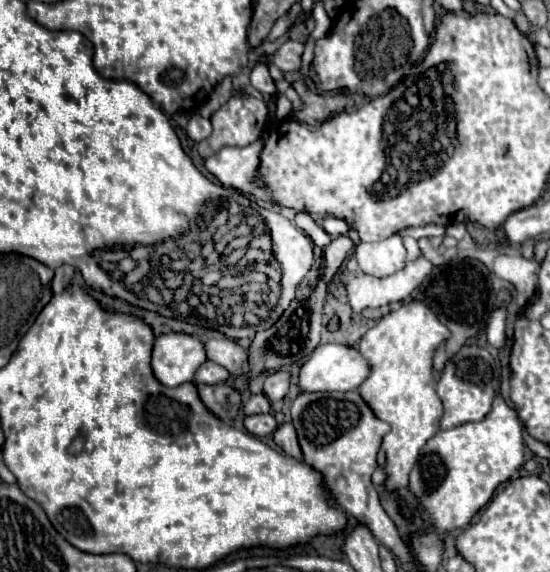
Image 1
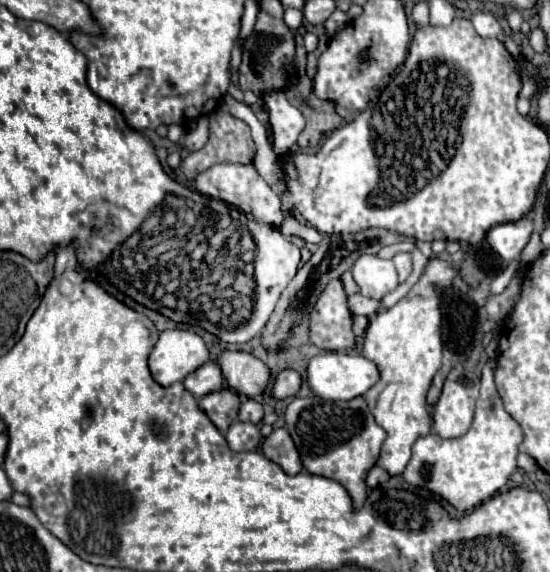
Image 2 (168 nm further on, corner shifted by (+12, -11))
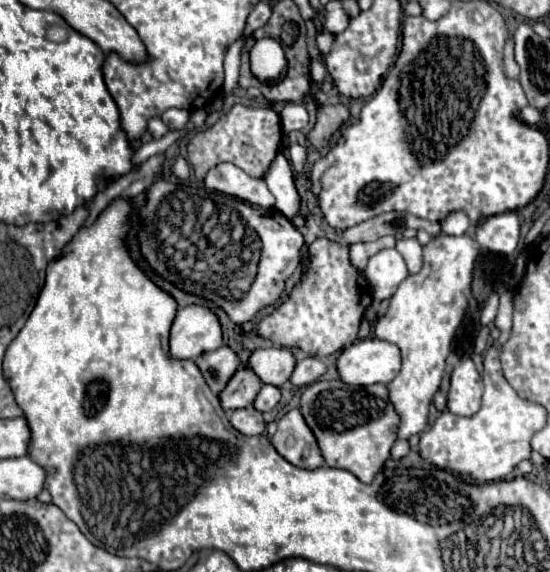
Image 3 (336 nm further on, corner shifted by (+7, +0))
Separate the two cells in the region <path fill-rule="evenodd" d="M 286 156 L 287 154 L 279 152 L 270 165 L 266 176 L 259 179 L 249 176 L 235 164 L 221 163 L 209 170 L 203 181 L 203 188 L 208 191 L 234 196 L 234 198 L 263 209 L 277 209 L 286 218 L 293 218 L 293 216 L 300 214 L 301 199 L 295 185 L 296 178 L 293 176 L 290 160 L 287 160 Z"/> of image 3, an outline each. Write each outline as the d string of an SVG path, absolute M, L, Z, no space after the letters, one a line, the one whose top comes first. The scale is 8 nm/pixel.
M279 152L269 167L264 180L276 199L274 209L282 212L286 218L300 214L301 199L295 185L292 166L287 154Z
M221 163L209 170L203 181L208 191L234 196L263 209L274 209L276 199L264 178L253 178L235 164Z

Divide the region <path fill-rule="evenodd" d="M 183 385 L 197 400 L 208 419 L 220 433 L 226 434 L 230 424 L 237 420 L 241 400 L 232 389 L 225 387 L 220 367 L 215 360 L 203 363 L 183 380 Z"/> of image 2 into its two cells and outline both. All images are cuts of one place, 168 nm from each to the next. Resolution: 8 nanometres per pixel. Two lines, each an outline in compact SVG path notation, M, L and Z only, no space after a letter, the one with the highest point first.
M215 360L204 362L203 366L187 375L183 380L183 385L194 395L196 400L225 387L222 371Z
M227 387L197 399L197 403L198 408L208 416L208 419L223 434L226 434L230 424L237 420L241 407L239 395Z

